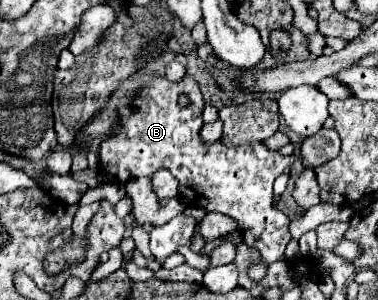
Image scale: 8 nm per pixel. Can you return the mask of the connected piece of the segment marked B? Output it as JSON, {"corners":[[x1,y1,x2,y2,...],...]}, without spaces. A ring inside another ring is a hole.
{"corners":[[153,77,149,87,145,87,137,97,135,97,137,107,127,109,121,107,121,125,119,133,113,139,103,141,99,149,99,159,101,159,101,171,103,177,111,183,127,183,135,177,141,175,151,175,157,169,169,169,171,175,179,181,179,197,193,207,205,207,207,211,217,211,229,215,243,233,253,231,253,243,247,243,251,249,257,249,261,255,261,261,257,265,249,267,249,277,253,281,261,281,267,275,269,263,275,259,283,259,285,247,291,241,289,233,289,217,283,211,277,211,273,205,273,181,293,163,291,157,283,157,277,151,269,151,263,143,251,143,247,147,227,147,221,141,215,145,205,145,201,141,201,113,205,107,205,101,201,97,201,91,192,77,184,77,177,83,171,83,167,79],[179,95,185,95,189,99,187,107,179,107]]}

